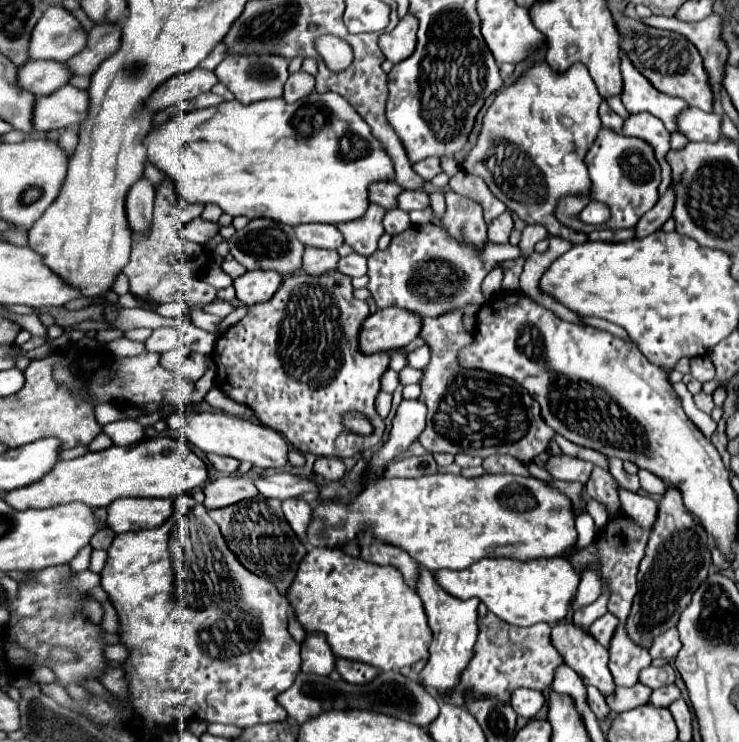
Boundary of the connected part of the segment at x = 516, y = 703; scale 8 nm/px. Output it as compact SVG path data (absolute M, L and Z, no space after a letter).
M519 688L511 694L511 706L517 712L517 716L533 718L537 712L545 706L545 696L539 690L529 690L529 688Z

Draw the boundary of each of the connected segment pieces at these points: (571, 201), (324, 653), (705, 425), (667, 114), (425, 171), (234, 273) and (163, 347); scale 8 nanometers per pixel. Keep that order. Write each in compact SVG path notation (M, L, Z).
M563 198L557 206L557 218L565 224L565 226L573 226L575 230L581 230L581 232L593 232L593 224L585 224L581 222L577 216L579 212L587 206L587 198Z
M307 632L301 644L301 672L329 676L335 670L335 656L319 632Z
M683 382L673 384L673 388L675 388L675 392L679 394L679 398L681 398L681 402L683 402L683 410L685 410L685 414L689 416L689 420L691 420L707 438L711 438L711 434L717 430L717 422L715 422L709 414L705 414L705 412L701 412L699 408L695 408L693 396L691 396L691 392L685 388Z
M621 56L621 74L623 74L621 100L627 108L627 112L629 114L651 112L653 116L663 120L663 124L667 126L667 130L671 134L679 132L679 128L675 124L675 116L679 112L683 112L683 108L687 108L687 102L667 96L667 94L659 92L657 88L653 88L651 82L645 80L645 76L641 76L635 70L635 66L627 60L627 56Z
M427 158L427 160L421 160L421 162L417 162L417 164L413 166L413 170L415 170L423 180L427 180L427 182L433 180L437 174L443 172L439 158Z
M225 260L225 262L221 264L221 268L223 268L231 278L237 278L237 276L241 276L241 274L247 272L247 268L243 268L237 260Z
M157 328L153 330L153 334L147 338L145 342L145 348L149 352L157 352L157 354L163 354L167 350L173 350L177 346L181 346L181 336L175 328Z

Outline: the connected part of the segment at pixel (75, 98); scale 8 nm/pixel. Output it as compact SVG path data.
M71 84L61 86L49 96L37 98L33 108L33 128L35 130L59 130L79 124L87 114L87 92L77 90Z

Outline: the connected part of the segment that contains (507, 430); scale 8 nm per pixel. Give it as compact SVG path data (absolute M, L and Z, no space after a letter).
M461 312L423 318L419 338L431 348L431 360L421 370L423 378L419 382L419 402L427 406L427 428L421 432L419 442L427 452L469 454L481 458L509 454L527 466L535 456L547 450L555 432L543 422L539 404L529 392L511 378L457 366L457 352L473 340L473 336L463 330Z

